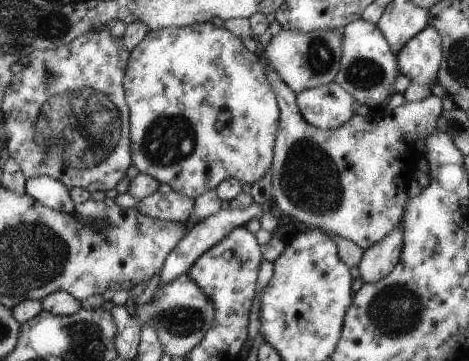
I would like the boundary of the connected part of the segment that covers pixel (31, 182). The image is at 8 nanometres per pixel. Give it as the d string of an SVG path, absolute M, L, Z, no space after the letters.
M36 175L26 178L25 191L35 201L42 205L62 211L63 213L74 213L74 203L68 190L60 181L48 177L48 175Z

